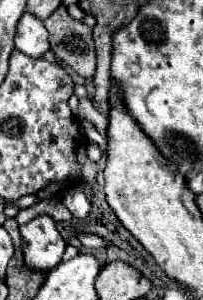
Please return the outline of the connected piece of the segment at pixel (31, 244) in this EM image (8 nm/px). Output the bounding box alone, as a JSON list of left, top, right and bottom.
[20,215,66,271]

